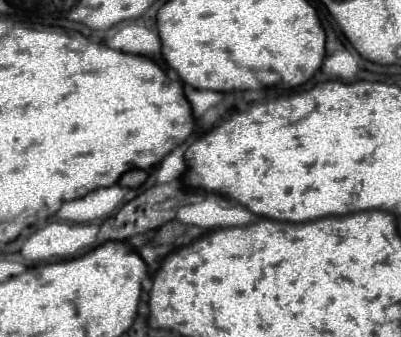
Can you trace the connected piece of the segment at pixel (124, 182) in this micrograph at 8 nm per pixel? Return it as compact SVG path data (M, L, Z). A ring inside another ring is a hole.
M133 169L133 171L127 171L125 175L121 175L121 179L117 183L121 187L139 187L141 183L145 183L145 179L147 179L147 171Z

